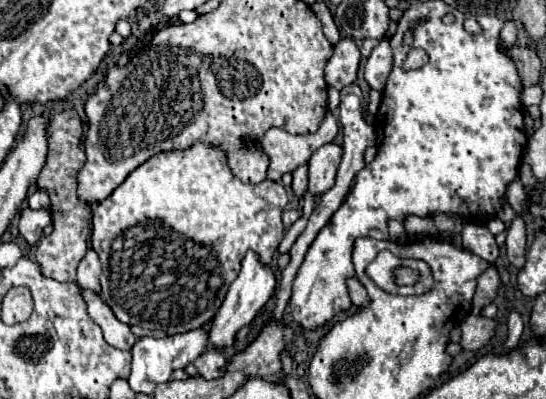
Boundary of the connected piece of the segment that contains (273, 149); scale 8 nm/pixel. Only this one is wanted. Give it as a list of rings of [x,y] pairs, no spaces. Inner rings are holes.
[[[326,112],[318,132],[314,132],[314,134],[294,136],[282,128],[270,128],[258,140],[250,140],[248,136],[242,136],[240,142],[246,148],[250,148],[252,144],[258,146],[270,160],[268,178],[280,180],[282,174],[294,172],[300,164],[306,164],[310,160],[310,156],[314,154],[314,150],[332,142],[336,138],[336,134],[338,134],[338,120],[332,116],[332,112]]]

